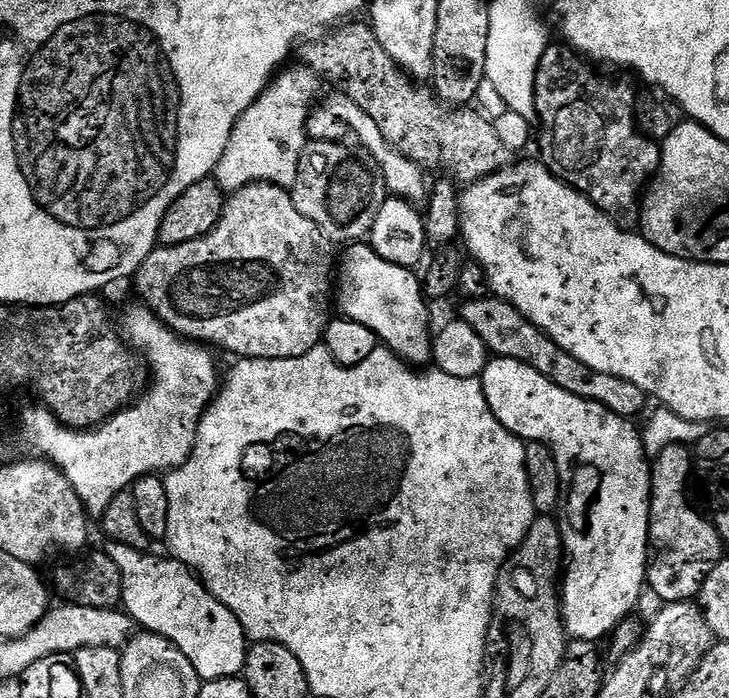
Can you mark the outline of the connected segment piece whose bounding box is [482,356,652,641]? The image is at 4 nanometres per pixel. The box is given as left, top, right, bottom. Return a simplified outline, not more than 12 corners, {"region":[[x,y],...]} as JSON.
{"region":[[501,356],[494,418],[551,448],[573,641],[645,591],[652,469],[631,419]]}

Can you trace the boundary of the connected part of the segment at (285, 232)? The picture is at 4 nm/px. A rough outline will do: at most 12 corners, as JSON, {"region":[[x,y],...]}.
{"region":[[247,184],[157,246],[143,307],[245,360],[321,343],[334,256],[288,188]]}

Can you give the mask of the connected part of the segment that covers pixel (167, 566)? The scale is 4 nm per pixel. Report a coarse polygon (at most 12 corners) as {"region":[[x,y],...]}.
{"region":[[114,543],[123,611],[201,681],[243,673],[250,641],[196,573]]}

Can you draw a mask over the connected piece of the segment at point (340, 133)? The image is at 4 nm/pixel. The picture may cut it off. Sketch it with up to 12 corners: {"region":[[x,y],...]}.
{"region":[[349,96],[308,113],[313,140],[361,144],[393,197],[423,201],[425,169],[398,154]]}

